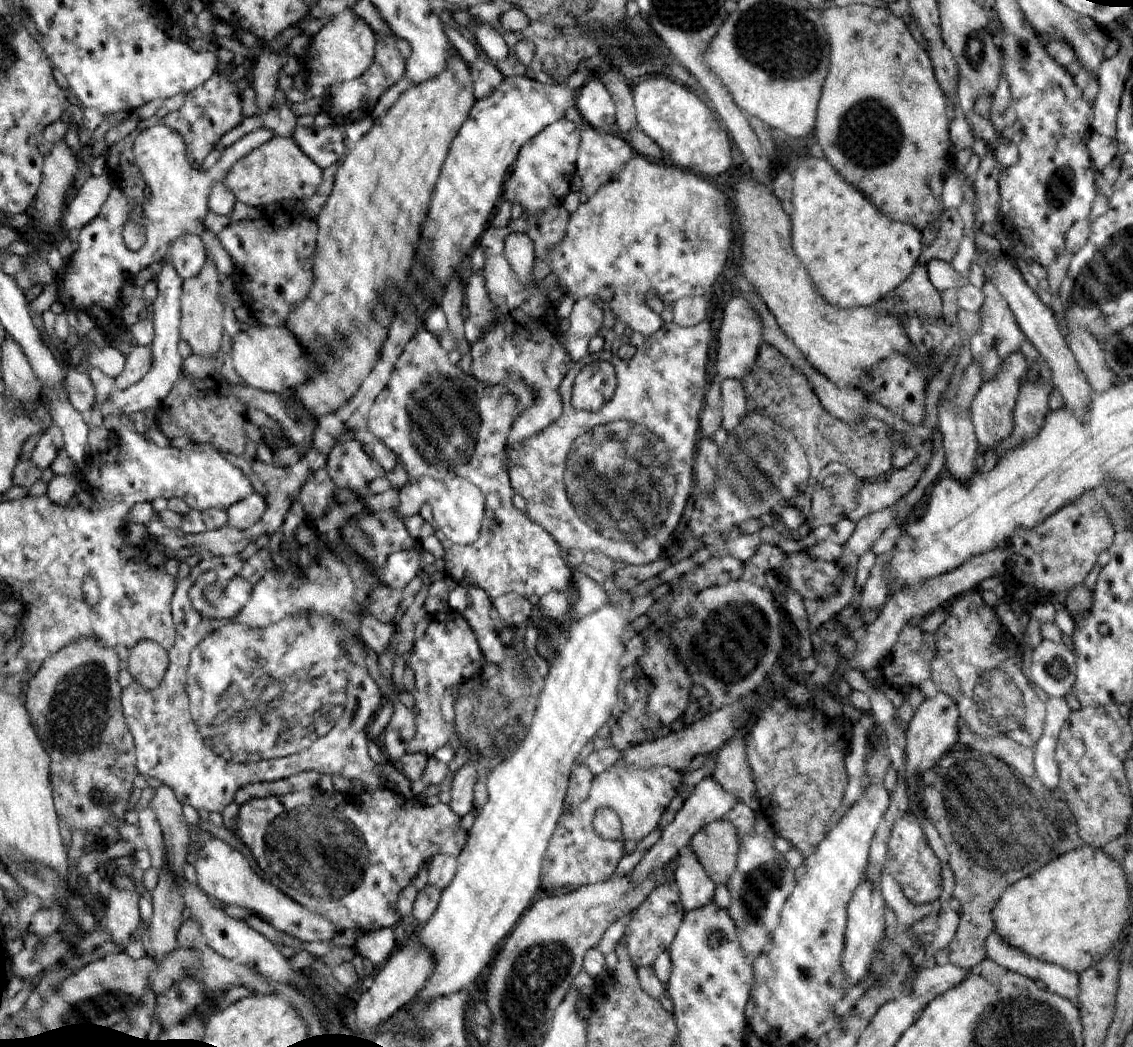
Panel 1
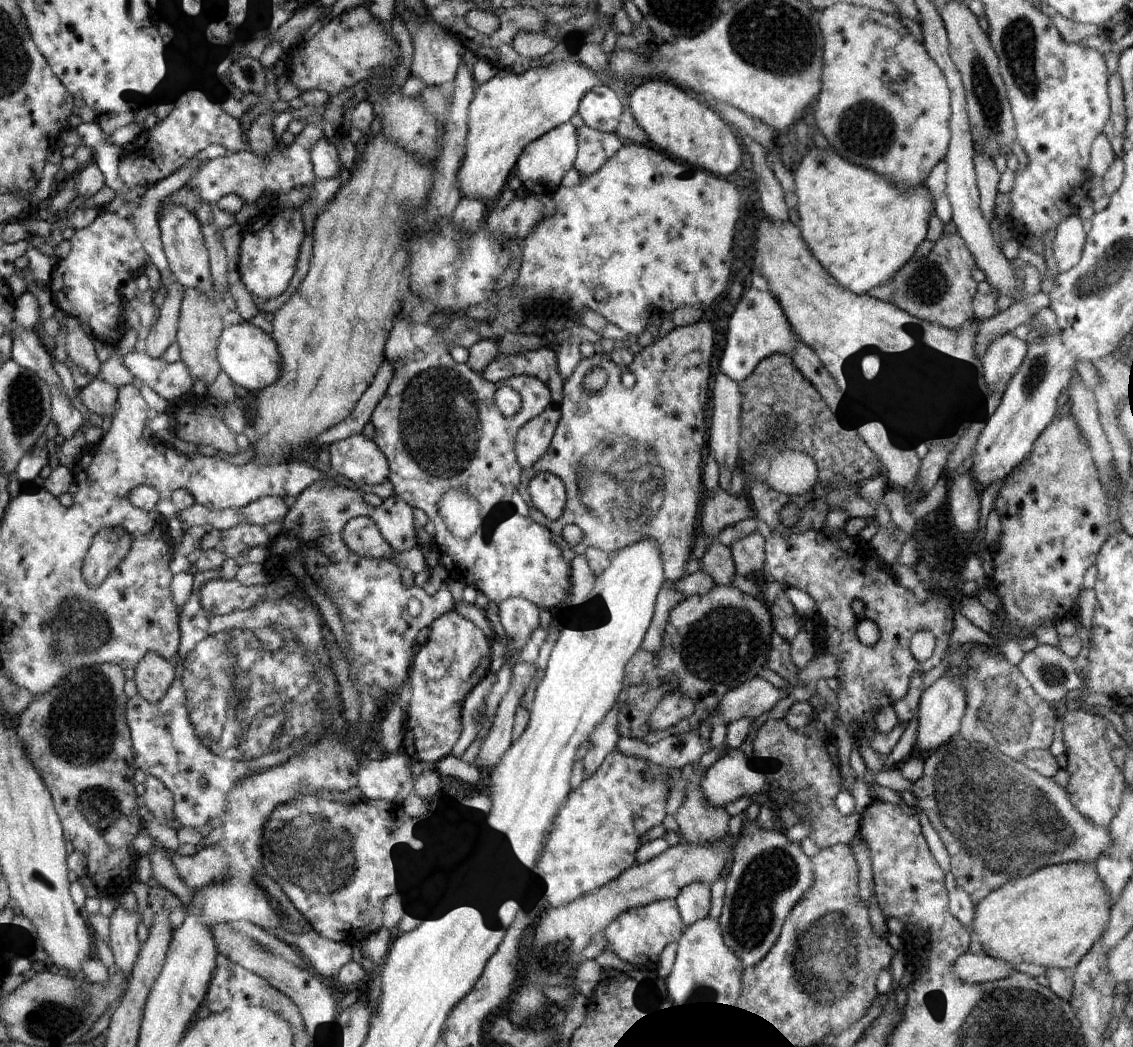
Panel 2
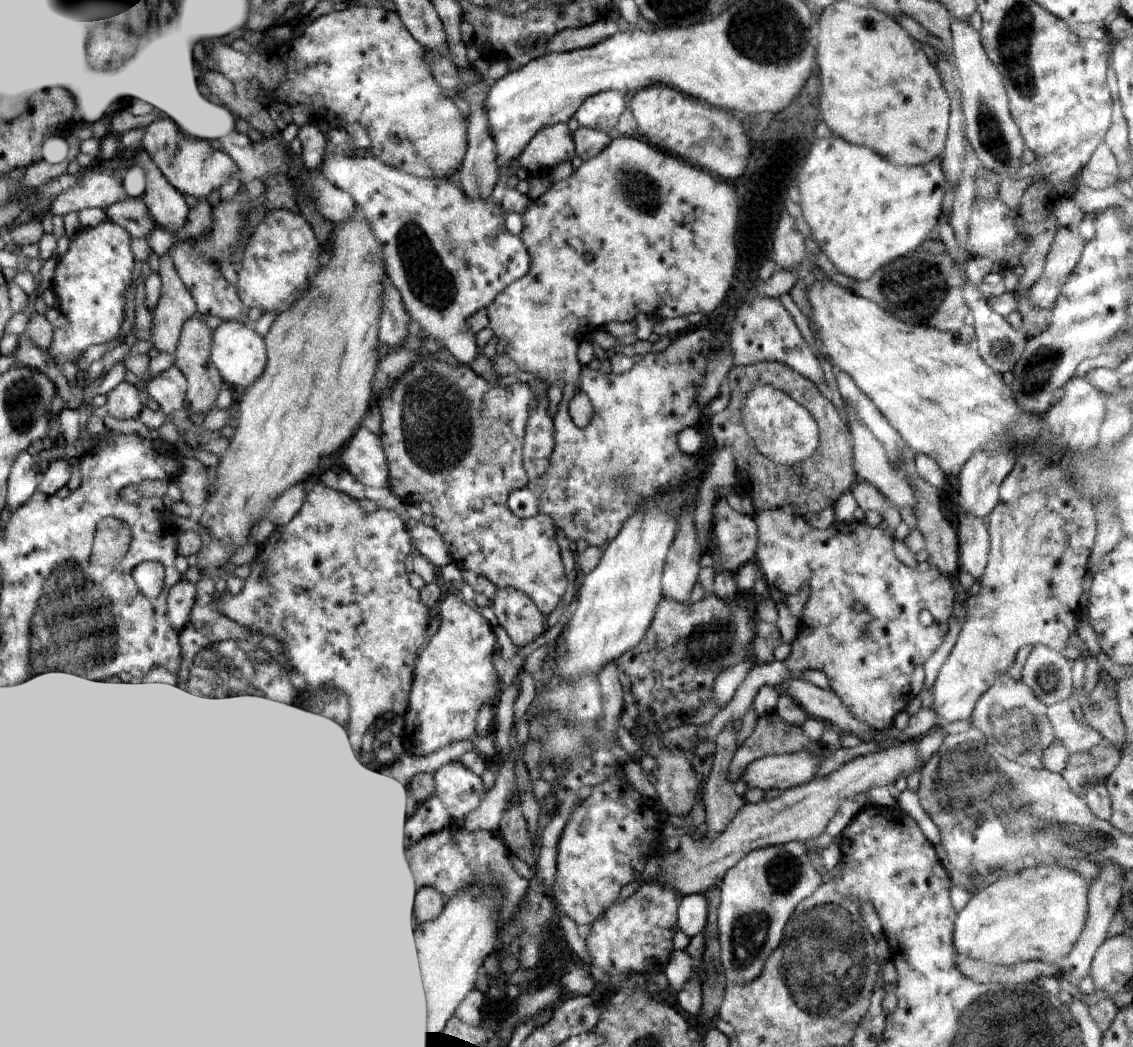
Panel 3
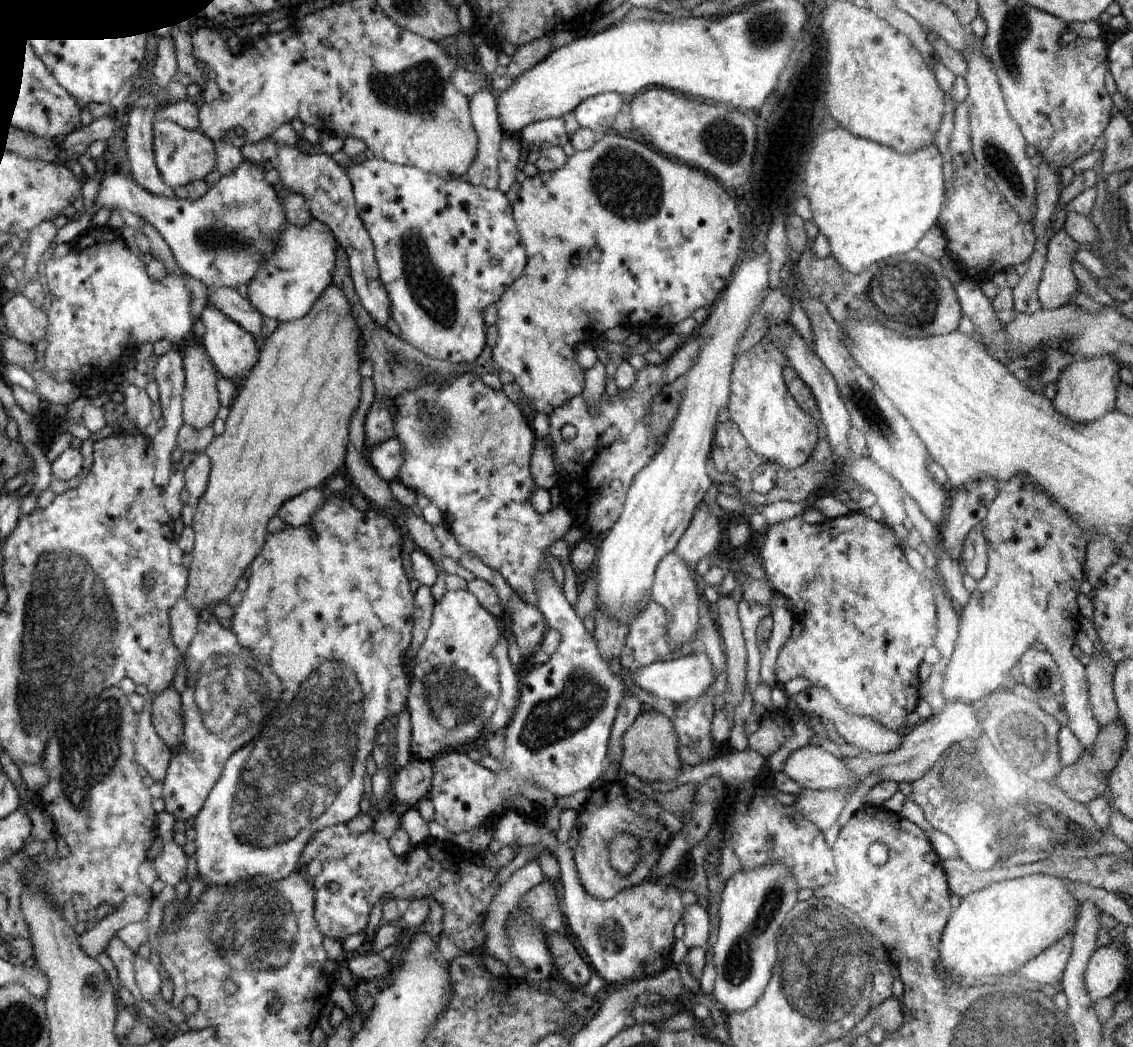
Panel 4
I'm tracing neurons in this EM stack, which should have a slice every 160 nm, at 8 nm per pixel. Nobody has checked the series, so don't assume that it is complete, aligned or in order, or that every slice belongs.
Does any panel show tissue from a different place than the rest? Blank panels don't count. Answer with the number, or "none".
none

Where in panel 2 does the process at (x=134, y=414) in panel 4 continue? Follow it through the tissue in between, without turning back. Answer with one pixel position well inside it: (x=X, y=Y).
(x=100, y=398)

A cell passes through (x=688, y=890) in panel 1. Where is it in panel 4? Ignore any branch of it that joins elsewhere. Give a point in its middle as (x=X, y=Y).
(x=698, y=929)

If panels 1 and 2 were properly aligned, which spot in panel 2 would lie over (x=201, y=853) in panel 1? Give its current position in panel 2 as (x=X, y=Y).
(x=201, y=853)

